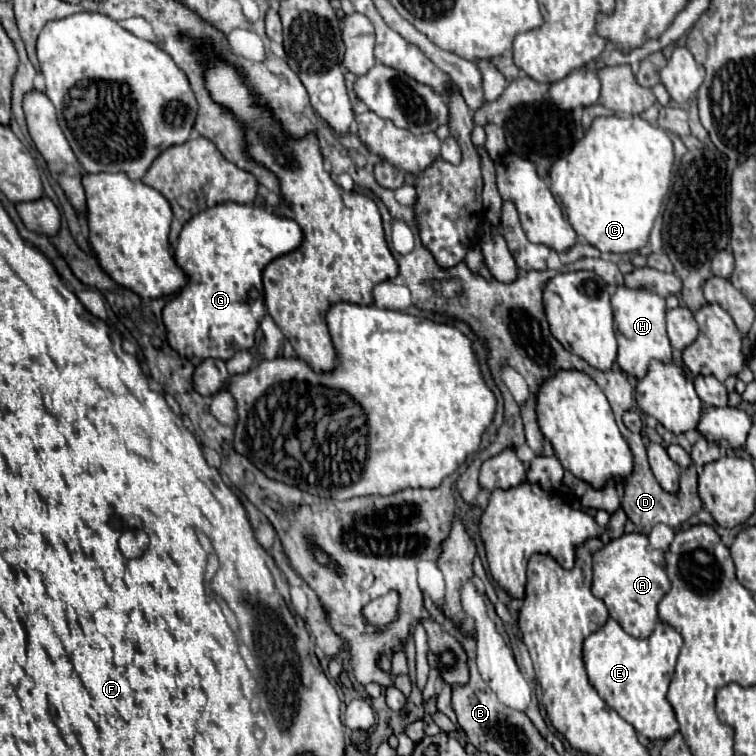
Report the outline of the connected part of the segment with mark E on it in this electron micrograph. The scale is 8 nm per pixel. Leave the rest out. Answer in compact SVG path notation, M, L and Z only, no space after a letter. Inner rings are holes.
M608 619L602 629L584 641L584 667L592 687L608 707L612 707L650 741L666 741L678 731L678 721L674 717L674 709L666 701L666 691L672 681L682 643L682 635L668 623L658 621L648 639L634 639L614 619Z

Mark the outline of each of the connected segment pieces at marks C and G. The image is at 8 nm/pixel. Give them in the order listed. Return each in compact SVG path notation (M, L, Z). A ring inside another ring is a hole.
M596 117L574 149L558 159L550 169L552 193L562 201L566 219L574 231L584 237L590 245L598 247L602 253L630 253L638 251L648 243L650 229L660 213L664 195L670 187L674 165L674 147L668 133L660 127L650 125L642 117Z
M220 203L202 213L194 215L182 229L178 245L176 245L176 263L188 273L190 283L166 303L162 311L162 319L168 331L168 343L172 349L178 351L182 357L190 359L222 359L228 361L234 357L236 351L250 349L254 345L256 329L266 315L264 305L264 289L262 289L262 271L264 267L300 247L302 243L302 229L296 221L280 217L268 211L262 205L248 205L248 203Z

